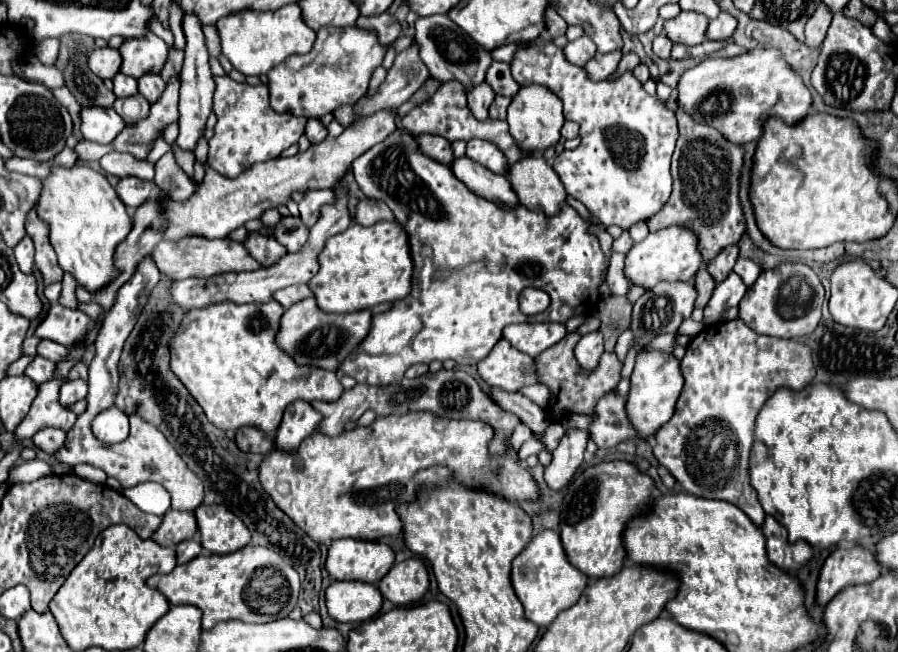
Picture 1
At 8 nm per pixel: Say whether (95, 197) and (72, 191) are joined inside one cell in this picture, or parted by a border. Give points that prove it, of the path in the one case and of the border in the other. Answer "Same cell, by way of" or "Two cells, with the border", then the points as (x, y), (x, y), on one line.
Same cell, by way of (83, 197)

